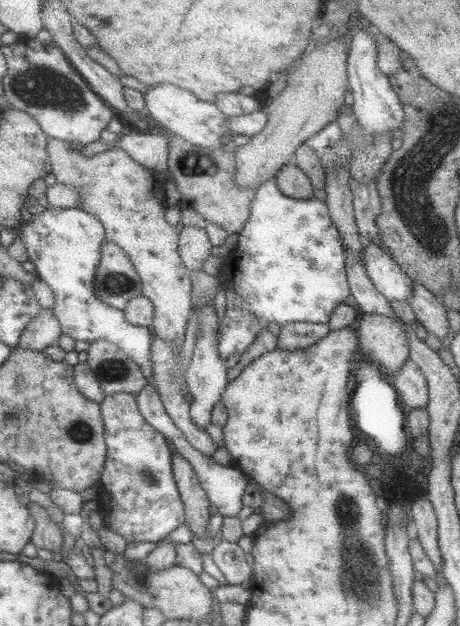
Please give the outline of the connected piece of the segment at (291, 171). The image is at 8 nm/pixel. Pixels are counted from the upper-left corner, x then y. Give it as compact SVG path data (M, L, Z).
M294 160L283 165L275 177L278 189L288 197L299 200L314 198L314 187L309 177L295 164Z

